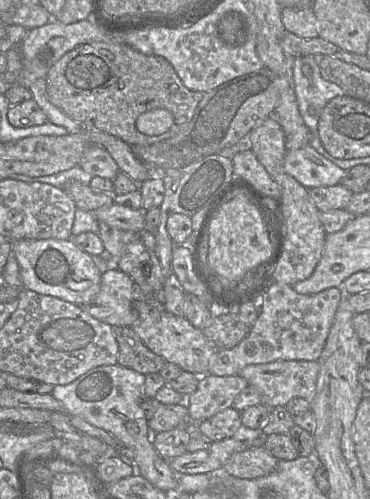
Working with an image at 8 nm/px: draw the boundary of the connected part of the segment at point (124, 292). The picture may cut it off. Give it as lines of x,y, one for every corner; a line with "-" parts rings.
110,269
101,275
101,289
87,304
80,305
92,317
111,326
132,327
137,320
134,300
137,285
120,269

